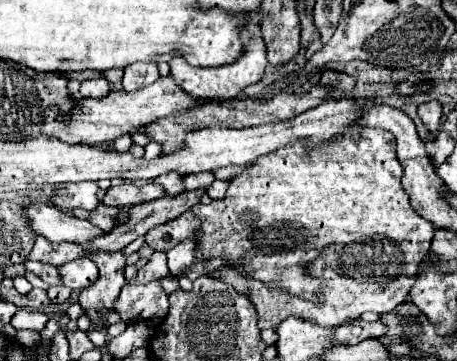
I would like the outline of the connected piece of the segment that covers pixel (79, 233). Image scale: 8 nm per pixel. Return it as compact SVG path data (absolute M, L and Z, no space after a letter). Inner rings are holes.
M33 202L33 204L25 206L25 214L27 214L33 230L39 236L45 236L47 240L51 240L55 244L61 244L61 242L87 244L89 240L105 234L101 228L93 226L91 222L65 214L45 202Z

